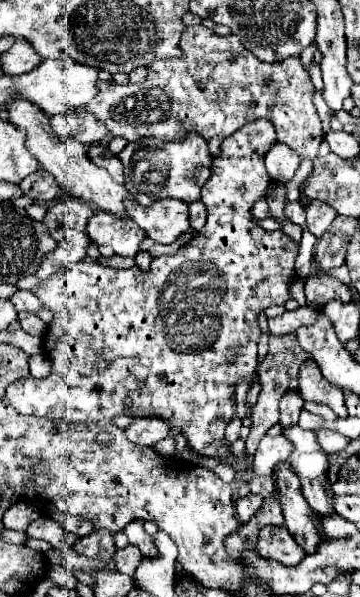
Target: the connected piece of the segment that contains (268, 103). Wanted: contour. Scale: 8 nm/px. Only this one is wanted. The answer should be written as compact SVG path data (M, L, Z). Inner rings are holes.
M202 24L184 28L180 38L180 50L182 50L180 58L154 60L148 66L148 76L142 84L120 86L116 82L98 80L96 98L88 102L84 108L80 108L78 112L94 114L114 138L122 136L128 142L142 140L144 136L152 136L164 142L182 142L192 132L200 134L208 142L208 150L212 158L220 154L224 138L234 134L240 126L244 126L250 120L266 118L274 124L278 142L288 144L298 154L304 154L304 158L318 156L318 146L324 140L324 130L320 124L318 110L312 104L314 84L310 80L310 74L302 68L300 58L290 58L286 64L280 66L268 66L264 62L256 62L254 54L244 50L242 42L234 34L220 38L212 30L204 28Z

